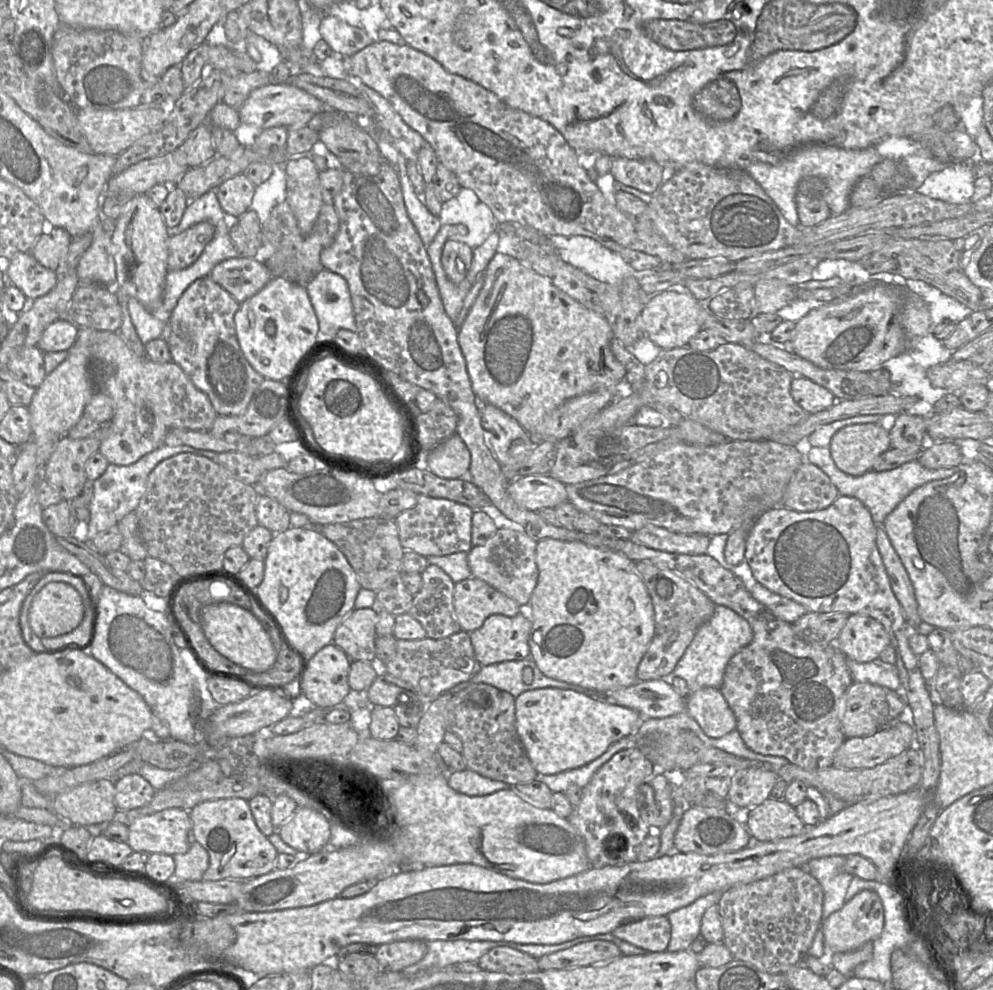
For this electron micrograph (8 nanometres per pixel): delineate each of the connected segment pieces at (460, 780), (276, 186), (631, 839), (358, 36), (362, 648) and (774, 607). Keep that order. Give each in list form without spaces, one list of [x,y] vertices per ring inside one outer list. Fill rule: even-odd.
[[[469,768],[458,772],[448,772],[447,782],[456,792],[469,796],[483,796],[512,788],[505,782],[482,776]]]
[[[274,164],[270,178],[256,187],[250,208],[258,215],[261,226],[268,220],[271,210],[286,200],[286,184],[284,164]]]
[[[637,746],[616,753],[602,765],[584,787],[581,802],[567,818],[583,837],[591,868],[619,866],[637,861],[637,848],[654,827],[648,825],[637,805],[637,790],[658,771]],[[619,845],[620,851],[611,851]],[[626,846],[624,852],[623,847]]]
[[[332,16],[322,20],[319,33],[332,51],[348,57],[373,43],[363,29]]]
[[[377,607],[354,609],[337,627],[333,642],[351,660],[375,661]]]
[[[759,582],[753,586],[751,595],[776,618],[790,624],[793,624],[801,616],[808,613],[803,605],[770,591]]]

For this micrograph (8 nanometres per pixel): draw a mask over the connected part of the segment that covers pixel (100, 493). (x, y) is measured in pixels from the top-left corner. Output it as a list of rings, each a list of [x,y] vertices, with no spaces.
[[[166,444],[144,455],[131,465],[123,466],[109,463],[106,471],[93,481],[93,498],[88,506],[90,510],[90,520],[86,528],[87,540],[91,541],[96,534],[117,525],[127,514],[136,510],[146,490],[149,474],[161,461],[180,453],[193,454],[195,450],[199,450],[201,454],[206,455],[207,458],[218,463],[217,455],[221,452],[196,449],[188,445],[168,446]]]

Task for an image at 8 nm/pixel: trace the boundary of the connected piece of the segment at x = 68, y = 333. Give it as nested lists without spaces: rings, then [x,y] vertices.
[[[60,318],[49,324],[43,331],[38,343],[41,351],[69,351],[75,343],[79,327],[68,318]]]

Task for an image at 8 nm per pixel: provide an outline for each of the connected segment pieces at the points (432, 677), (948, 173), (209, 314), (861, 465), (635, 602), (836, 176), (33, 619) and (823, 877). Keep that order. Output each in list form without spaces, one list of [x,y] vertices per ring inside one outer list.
[[[459,631],[446,638],[396,641],[394,658],[381,670],[411,684],[421,701],[426,704],[434,701],[439,695],[449,691],[455,685],[469,680],[482,668],[477,660],[471,643],[470,633]]]
[[[974,161],[952,163],[941,171],[931,173],[917,191],[951,204],[969,203],[976,180],[973,166]]]
[[[210,276],[202,277],[183,292],[167,324],[166,341],[172,361],[179,365],[193,384],[208,396],[214,410],[220,416],[242,415],[255,390],[265,379],[252,368],[240,348],[234,323],[234,315],[239,305],[240,303]]]
[[[889,423],[845,426],[833,435],[829,445],[836,466],[852,476],[873,470],[877,459],[889,448]]]
[[[544,538],[537,541],[536,563],[538,583],[526,606],[526,613],[532,622],[528,639],[530,657],[540,671],[549,678],[600,693],[636,684],[638,665],[655,636],[652,600],[636,569],[636,562],[616,551],[581,541]]]
[[[802,146],[793,150],[777,164],[751,162],[743,169],[774,201],[784,218],[793,226],[799,225],[796,193],[799,183],[806,177],[817,176],[827,184],[826,201],[831,215],[839,215],[850,207],[850,195],[858,181],[882,160],[875,146],[849,150],[836,146]]]
[[[50,582],[33,598],[28,621],[39,638],[53,638],[76,629],[84,618],[79,592],[70,584]]]
[[[827,856],[812,859],[806,871],[822,886],[824,899],[822,923],[845,903],[845,894],[853,875],[844,871],[846,856]]]

